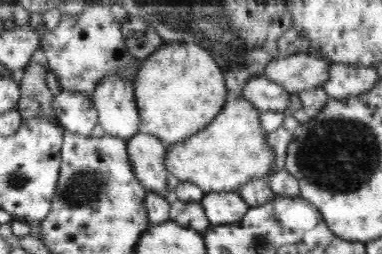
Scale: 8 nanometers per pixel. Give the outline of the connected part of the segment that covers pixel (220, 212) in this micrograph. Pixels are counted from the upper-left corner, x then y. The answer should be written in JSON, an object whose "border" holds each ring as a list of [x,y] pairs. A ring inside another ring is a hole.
{"border":[[[209,192],[200,204],[211,225],[233,225],[239,223],[250,205],[235,192]]]}

